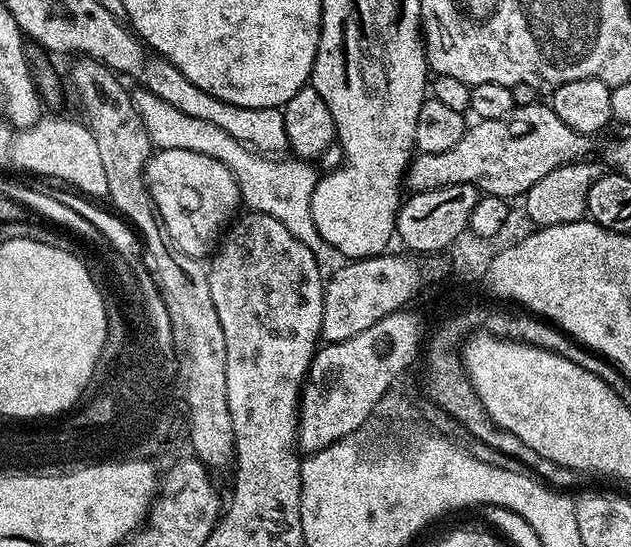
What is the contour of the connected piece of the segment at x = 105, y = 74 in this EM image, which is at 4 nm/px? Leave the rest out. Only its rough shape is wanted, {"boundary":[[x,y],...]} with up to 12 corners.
{"boundary":[[77,57],[107,199],[135,228],[173,326],[187,443],[235,463],[227,341],[202,260],[145,186],[153,142],[116,71]]}

